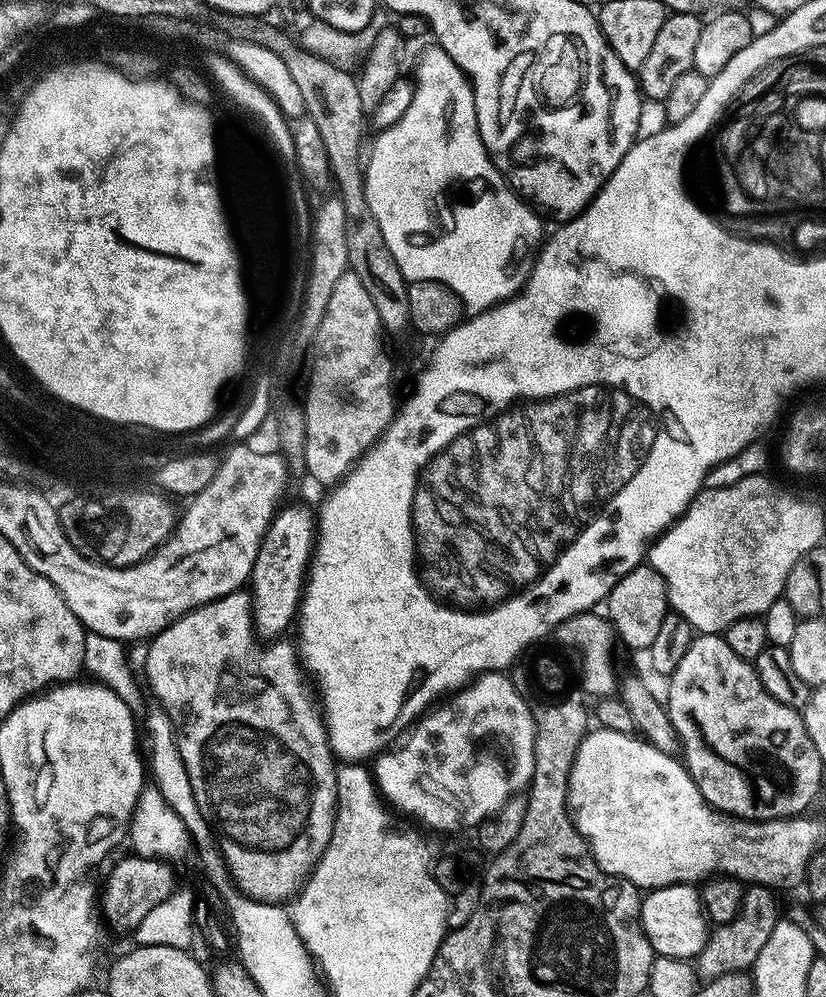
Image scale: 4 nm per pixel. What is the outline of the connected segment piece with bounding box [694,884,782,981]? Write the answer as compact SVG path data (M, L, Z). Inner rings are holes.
M752 884L745 891L744 901L740 904L739 914L729 924L719 925L709 935L706 946L695 957L694 967L705 981L718 978L722 974L742 972L753 967L762 946L774 931L774 926L782 918L782 912L776 905L777 893L763 884Z

